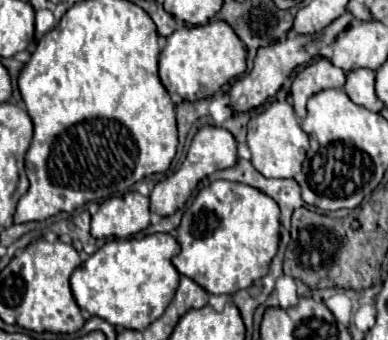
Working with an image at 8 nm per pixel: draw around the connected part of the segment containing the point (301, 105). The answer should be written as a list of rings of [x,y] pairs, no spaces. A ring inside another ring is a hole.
[[[320,58],[316,62],[312,62],[308,68],[298,72],[292,82],[290,96],[292,96],[294,112],[300,118],[304,118],[306,116],[306,100],[312,94],[326,90],[326,88],[342,88],[344,82],[346,82],[346,74],[340,68],[332,66],[330,60]]]

